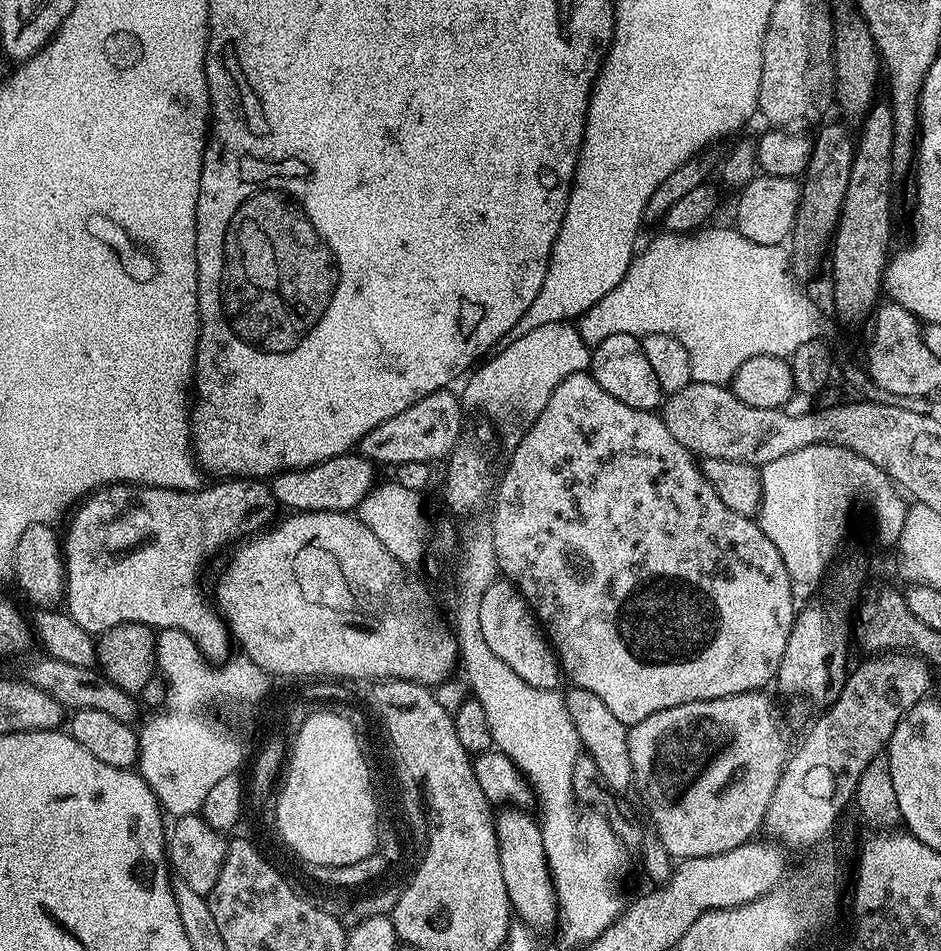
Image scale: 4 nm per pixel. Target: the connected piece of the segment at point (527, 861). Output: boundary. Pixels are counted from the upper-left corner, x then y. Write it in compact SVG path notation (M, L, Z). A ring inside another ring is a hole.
M504 806L495 813L498 838L498 863L502 866L502 882L506 882L506 894L513 913L537 934L553 927L556 920L556 891L548 869L546 850L542 842L542 830L537 817L530 816L523 807Z

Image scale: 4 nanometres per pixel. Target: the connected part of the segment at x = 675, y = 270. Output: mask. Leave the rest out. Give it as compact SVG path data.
M705 226L691 234L665 231L664 236L654 237L644 252L637 251L618 286L579 318L578 327L587 344L606 342L610 334L630 334L637 338L670 334L670 338L678 338L686 346L695 383L728 386L742 362L750 362L755 356L787 358L798 346L821 339L824 316L819 306L800 289L801 281L792 271L789 249L784 244L758 246L758 242L742 238L732 226L712 227Z

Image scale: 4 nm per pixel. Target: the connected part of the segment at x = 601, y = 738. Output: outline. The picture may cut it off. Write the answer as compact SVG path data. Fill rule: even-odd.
M569 687L569 692L563 693L564 705L570 714L570 722L574 722L574 730L578 732L578 738L583 751L594 760L603 783L613 788L616 792L624 792L633 787L632 767L630 766L630 754L628 753L628 728L614 713L598 698L598 694L590 694L590 690Z

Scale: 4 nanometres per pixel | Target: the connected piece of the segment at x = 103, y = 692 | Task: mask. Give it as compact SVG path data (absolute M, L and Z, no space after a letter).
M40 654L37 660L25 666L22 676L28 683L38 686L38 690L46 690L46 694L50 694L50 698L54 698L66 710L102 710L102 714L110 714L110 718L118 718L118 722L132 724L135 721L137 697L114 686L95 667L73 666L71 662Z

